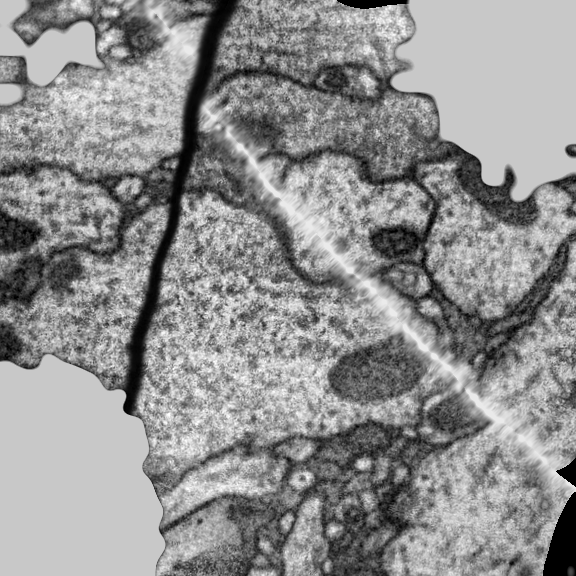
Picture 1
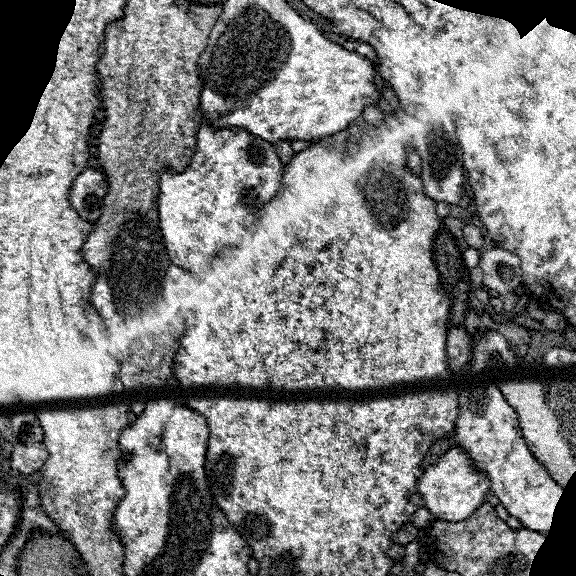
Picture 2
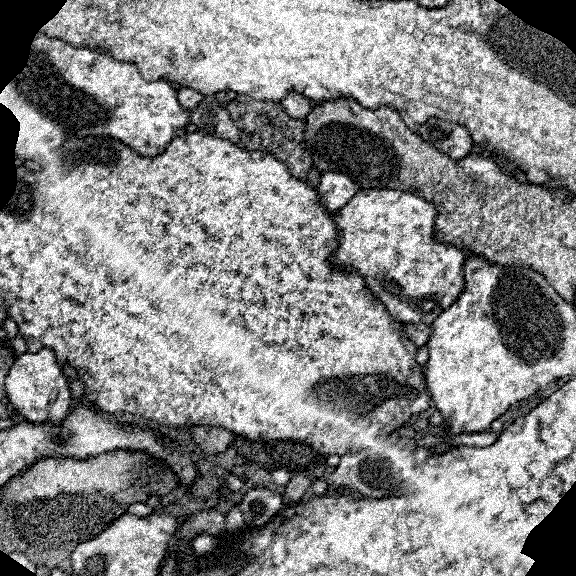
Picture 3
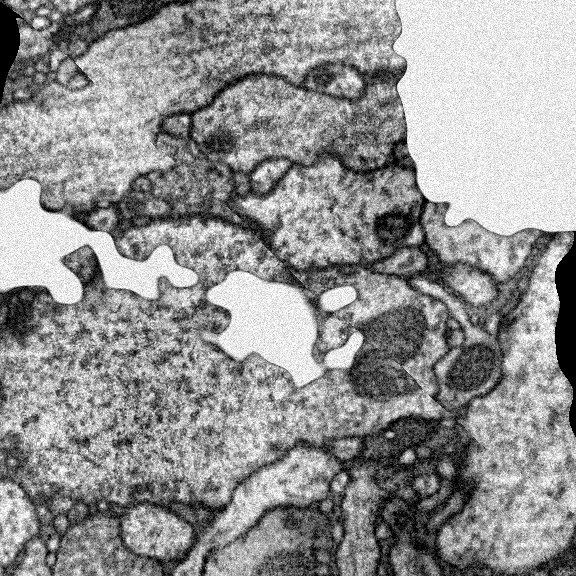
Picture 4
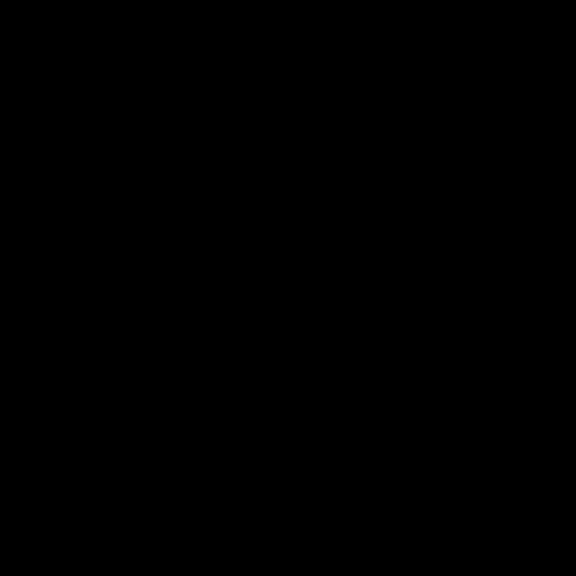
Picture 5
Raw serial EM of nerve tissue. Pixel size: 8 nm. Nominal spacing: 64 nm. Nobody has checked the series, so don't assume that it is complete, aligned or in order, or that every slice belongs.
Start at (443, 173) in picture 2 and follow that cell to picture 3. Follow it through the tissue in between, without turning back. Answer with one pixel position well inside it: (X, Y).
(376, 472)

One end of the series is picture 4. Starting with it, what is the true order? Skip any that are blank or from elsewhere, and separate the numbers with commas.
4, 1, 3, 2

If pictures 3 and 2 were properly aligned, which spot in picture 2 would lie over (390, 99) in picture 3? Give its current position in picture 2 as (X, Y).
(75, 258)

